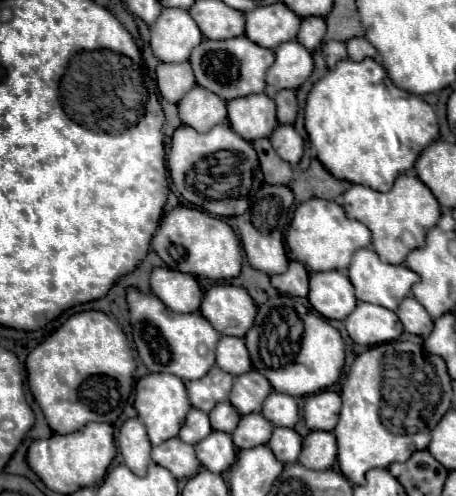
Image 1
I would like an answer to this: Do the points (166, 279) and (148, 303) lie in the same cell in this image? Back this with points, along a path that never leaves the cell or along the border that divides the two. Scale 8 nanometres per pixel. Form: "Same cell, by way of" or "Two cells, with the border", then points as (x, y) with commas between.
Two cells, with the border (151, 293), (155, 294), (162, 301), (162, 304), (164, 304), (164, 306), (169, 307), (169, 309), (173, 310), (174, 312), (180, 314), (199, 312)

